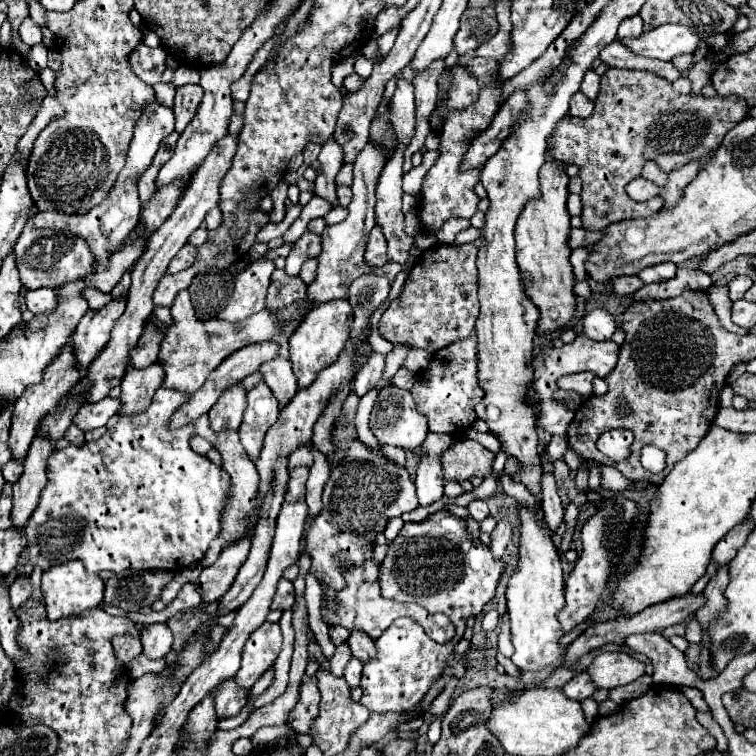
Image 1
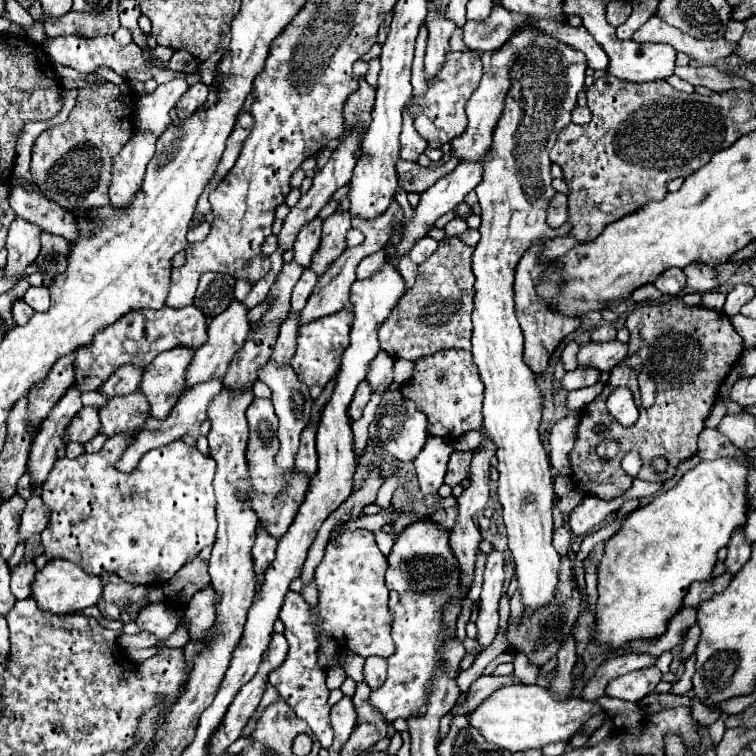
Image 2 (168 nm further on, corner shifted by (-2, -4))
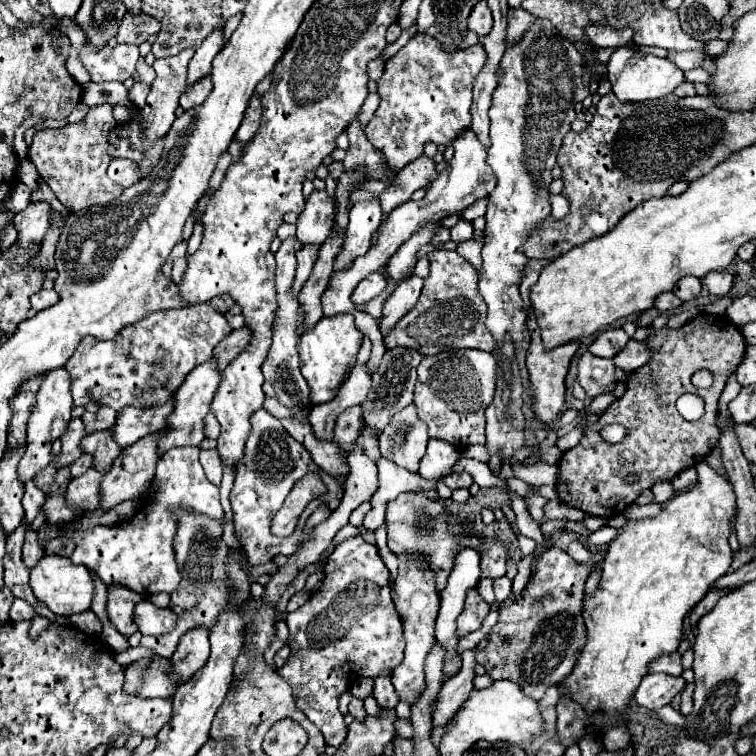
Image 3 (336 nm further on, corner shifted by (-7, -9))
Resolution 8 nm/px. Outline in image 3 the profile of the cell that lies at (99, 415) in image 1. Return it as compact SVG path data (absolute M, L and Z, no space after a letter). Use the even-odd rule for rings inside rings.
M72 419L72 421L68 423L66 433L60 437L60 441L62 441L62 451L60 451L60 455L54 459L54 463L60 463L60 465L70 465L70 463L74 463L74 461L82 455L80 441L82 441L84 435L86 435L86 429L84 429L82 419Z

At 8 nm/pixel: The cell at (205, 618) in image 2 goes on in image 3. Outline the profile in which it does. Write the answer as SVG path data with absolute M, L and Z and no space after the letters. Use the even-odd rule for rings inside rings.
M198 625L194 629L188 629L180 643L176 653L172 655L172 665L176 671L180 671L182 683L188 681L204 663L208 661L210 655L210 643L208 643L208 629L204 625Z

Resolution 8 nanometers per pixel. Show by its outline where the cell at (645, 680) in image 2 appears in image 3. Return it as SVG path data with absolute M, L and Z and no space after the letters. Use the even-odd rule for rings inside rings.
M664 673L646 675L634 693L634 701L646 709L658 709L670 703L678 693L682 693L684 685L686 681L682 677L672 677Z

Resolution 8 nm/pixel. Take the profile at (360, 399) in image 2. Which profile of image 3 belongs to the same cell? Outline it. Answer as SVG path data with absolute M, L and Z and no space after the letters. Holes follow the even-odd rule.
M354 405L348 411L344 411L340 419L336 419L336 443L350 449L356 443L356 439L362 435L362 429L364 429L362 407Z

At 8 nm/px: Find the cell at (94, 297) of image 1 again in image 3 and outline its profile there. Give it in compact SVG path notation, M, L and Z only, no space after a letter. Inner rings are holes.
M202 303L148 315L148 319L124 327L112 341L98 341L88 335L76 349L76 355L66 363L72 379L74 405L96 401L98 405L110 405L120 411L126 405L148 407L166 403L192 367L208 361L214 347L230 331L226 317L214 311L210 303Z

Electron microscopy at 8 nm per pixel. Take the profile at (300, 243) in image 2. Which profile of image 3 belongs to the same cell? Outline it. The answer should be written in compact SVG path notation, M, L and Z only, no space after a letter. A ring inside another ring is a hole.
M312 191L306 209L298 217L296 237L302 245L320 245L330 235L334 223L334 203L326 191Z

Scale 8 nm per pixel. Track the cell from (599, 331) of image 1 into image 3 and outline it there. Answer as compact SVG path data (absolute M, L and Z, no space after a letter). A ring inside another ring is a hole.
M620 327L606 329L596 337L596 341L588 347L588 351L592 355L610 359L610 355L616 355L616 351L620 351L628 341L630 341L630 337L624 333L624 329L620 329Z

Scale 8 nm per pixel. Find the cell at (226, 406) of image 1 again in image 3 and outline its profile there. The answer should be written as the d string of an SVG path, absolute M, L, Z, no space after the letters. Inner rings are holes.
M302 247L296 253L298 267L296 267L296 277L294 277L294 285L292 285L292 295L294 297L298 297L300 289L304 287L306 279L310 277L312 267L314 267L314 261L316 261L316 255L318 255L318 247Z

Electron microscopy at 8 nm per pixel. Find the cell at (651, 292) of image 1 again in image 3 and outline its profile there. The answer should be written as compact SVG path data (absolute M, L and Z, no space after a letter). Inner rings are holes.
M710 271L708 275L702 277L702 283L712 295L724 297L724 295L728 295L728 291L732 287L732 279L734 279L734 275L728 271L714 271L714 273Z

